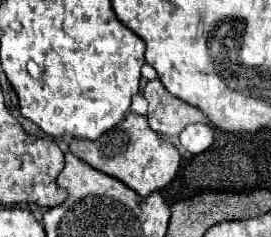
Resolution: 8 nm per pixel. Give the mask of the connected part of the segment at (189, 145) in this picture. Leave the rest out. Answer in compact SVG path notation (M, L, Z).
M193 123L189 127L185 127L179 135L179 141L181 145L193 153L193 155L199 155L203 153L205 149L209 149L213 145L213 139L215 139L215 133L209 125L205 123Z

